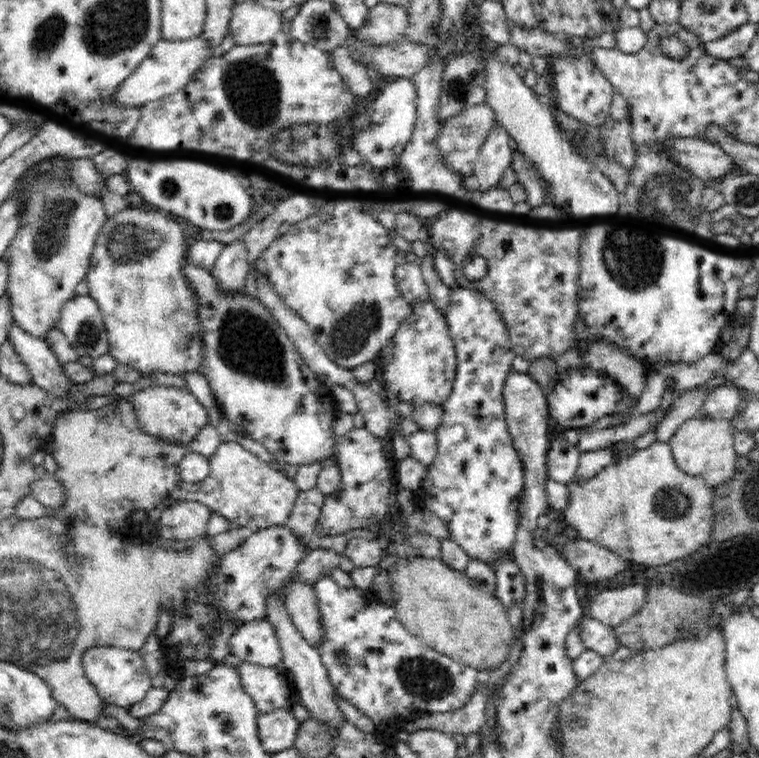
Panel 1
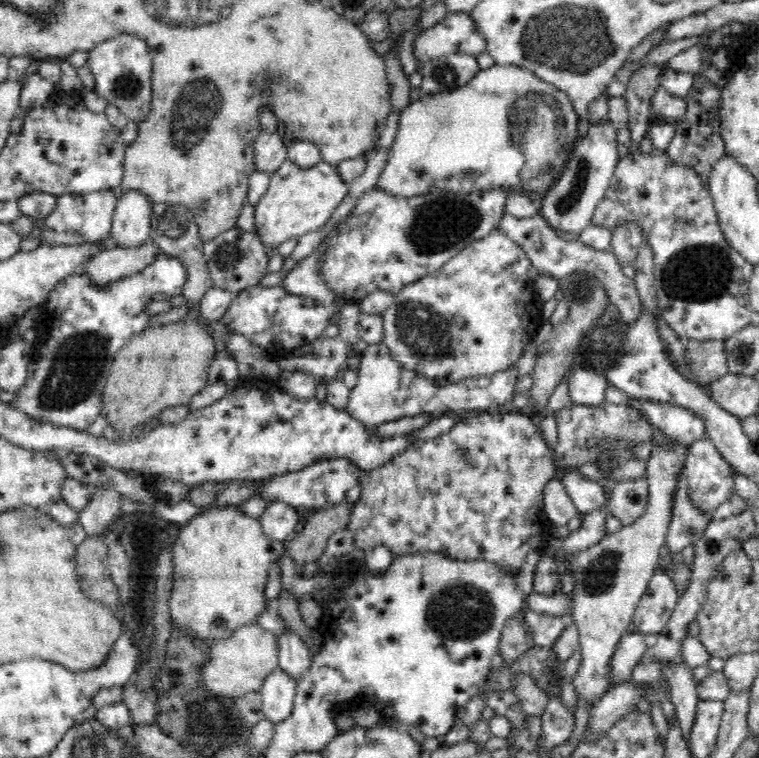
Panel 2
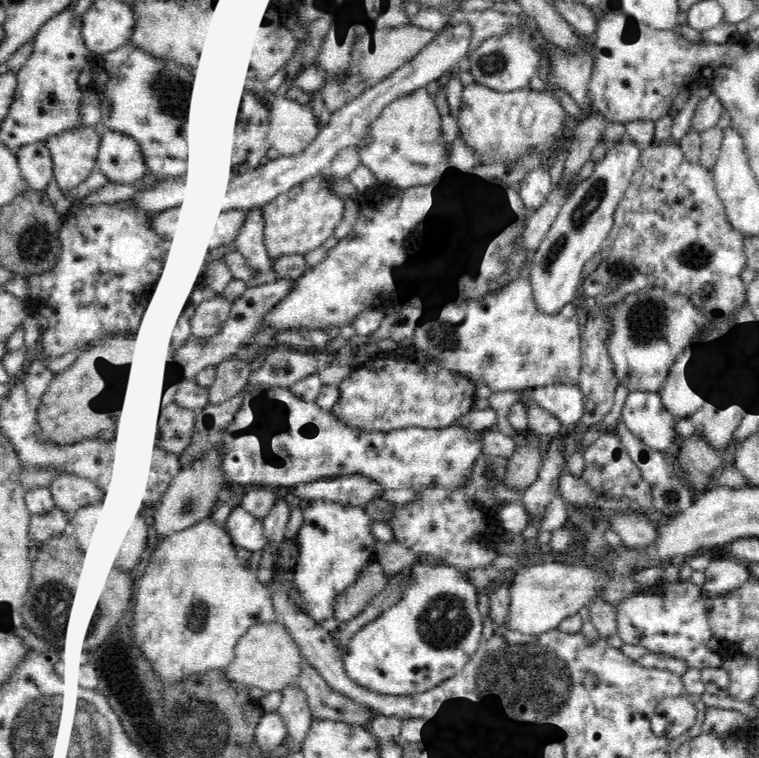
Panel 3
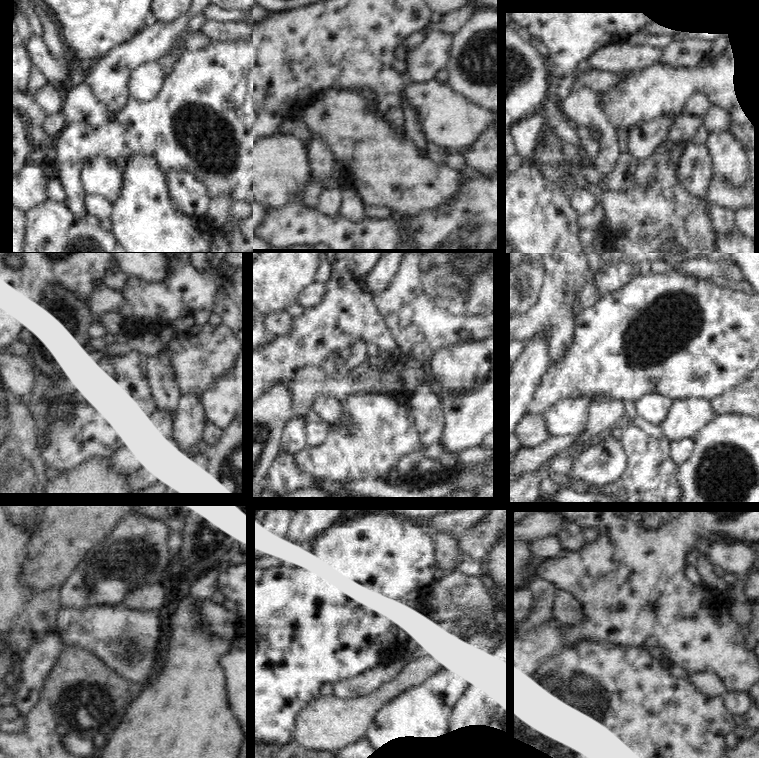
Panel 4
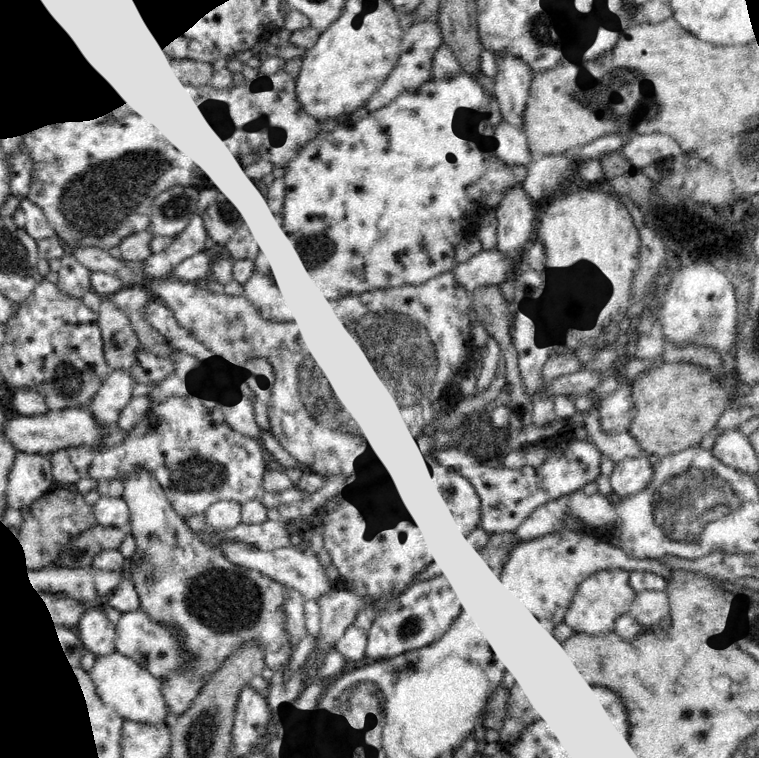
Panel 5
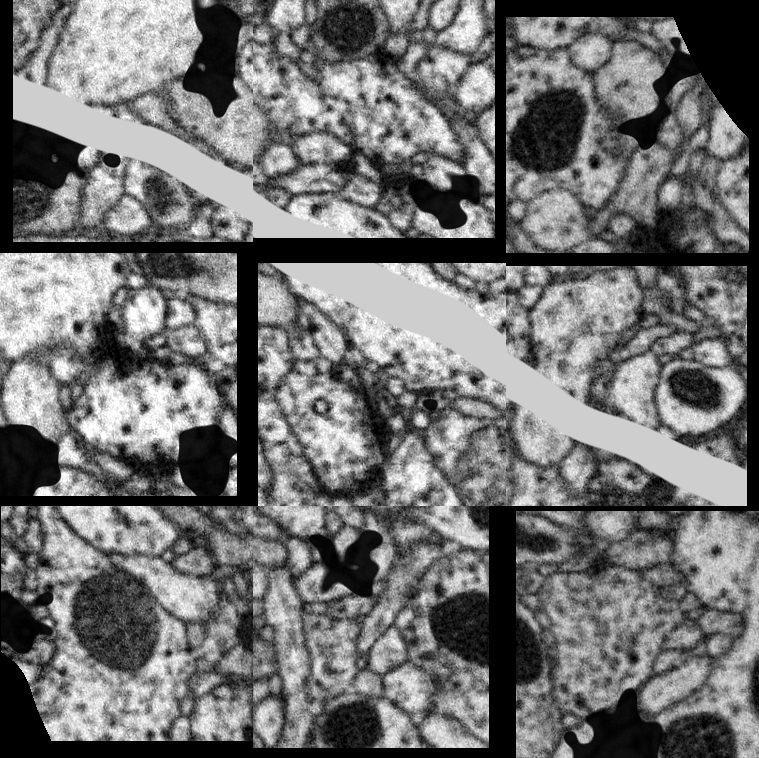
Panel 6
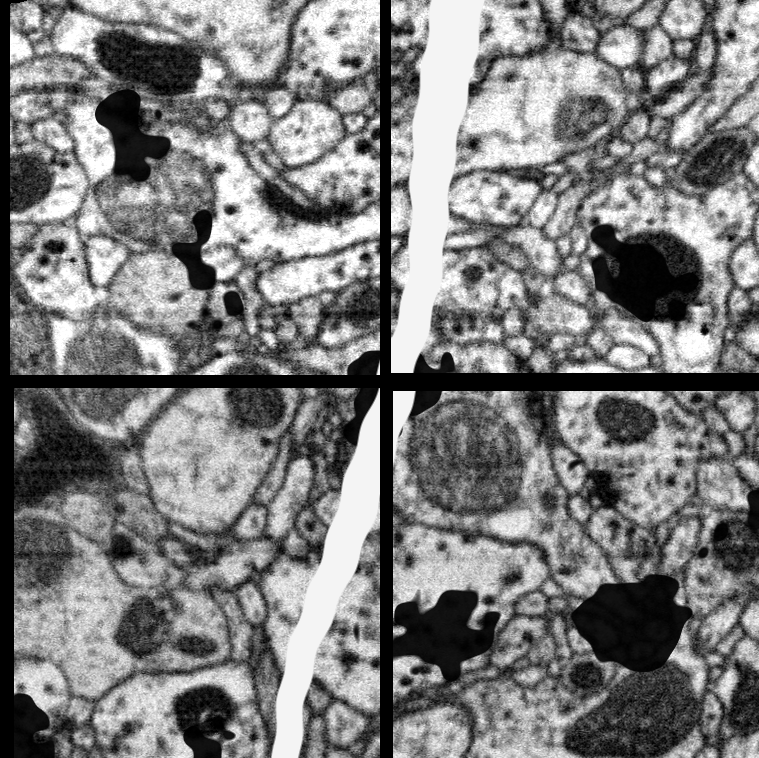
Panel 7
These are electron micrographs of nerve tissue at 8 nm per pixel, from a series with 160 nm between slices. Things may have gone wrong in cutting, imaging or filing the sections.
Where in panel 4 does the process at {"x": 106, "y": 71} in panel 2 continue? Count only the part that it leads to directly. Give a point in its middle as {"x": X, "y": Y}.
{"x": 146, "y": 82}

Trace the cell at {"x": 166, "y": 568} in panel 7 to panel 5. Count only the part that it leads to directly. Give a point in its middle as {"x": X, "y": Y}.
{"x": 642, "y": 150}

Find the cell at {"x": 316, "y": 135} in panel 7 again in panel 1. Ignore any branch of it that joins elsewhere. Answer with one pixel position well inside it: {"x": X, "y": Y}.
{"x": 240, "y": 486}

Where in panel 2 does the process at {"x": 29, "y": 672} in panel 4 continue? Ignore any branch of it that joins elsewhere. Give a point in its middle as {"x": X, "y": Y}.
{"x": 103, "y": 509}

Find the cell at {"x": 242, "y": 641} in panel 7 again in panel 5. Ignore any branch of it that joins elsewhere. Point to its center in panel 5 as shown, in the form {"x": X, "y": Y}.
{"x": 510, "y": 88}

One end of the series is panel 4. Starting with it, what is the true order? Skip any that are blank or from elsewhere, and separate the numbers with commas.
4, 6, 3, 1, 2, 5, 7

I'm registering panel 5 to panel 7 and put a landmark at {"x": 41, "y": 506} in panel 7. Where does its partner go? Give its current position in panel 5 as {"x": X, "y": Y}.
{"x": 757, "y": 189}

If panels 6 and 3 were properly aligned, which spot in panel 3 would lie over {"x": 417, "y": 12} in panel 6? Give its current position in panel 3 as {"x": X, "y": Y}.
{"x": 39, "y": 186}

